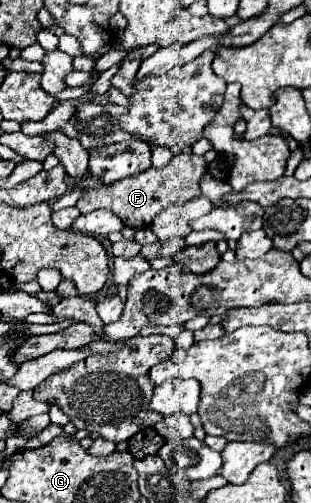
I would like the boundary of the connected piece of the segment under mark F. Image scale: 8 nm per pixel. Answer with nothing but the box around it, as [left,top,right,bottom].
[75,154,207,228]

